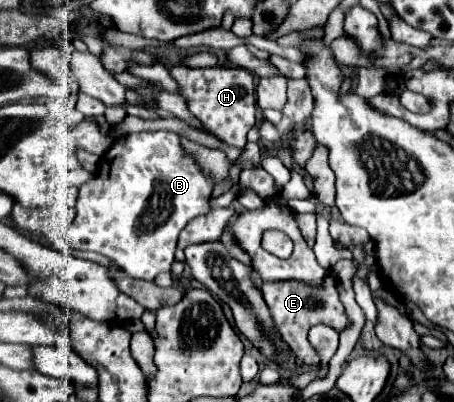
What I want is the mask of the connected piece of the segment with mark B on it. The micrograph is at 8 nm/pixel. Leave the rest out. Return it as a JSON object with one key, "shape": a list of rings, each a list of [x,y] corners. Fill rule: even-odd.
{"shape":[[[141,131],[125,135],[117,139],[115,145],[107,151],[95,177],[81,185],[77,199],[77,217],[69,227],[65,241],[73,249],[95,251],[111,257],[131,277],[153,281],[159,273],[171,271],[177,237],[183,227],[191,219],[209,213],[211,191],[211,177],[203,173],[201,165],[189,153],[185,153],[179,135],[171,131]]]}

